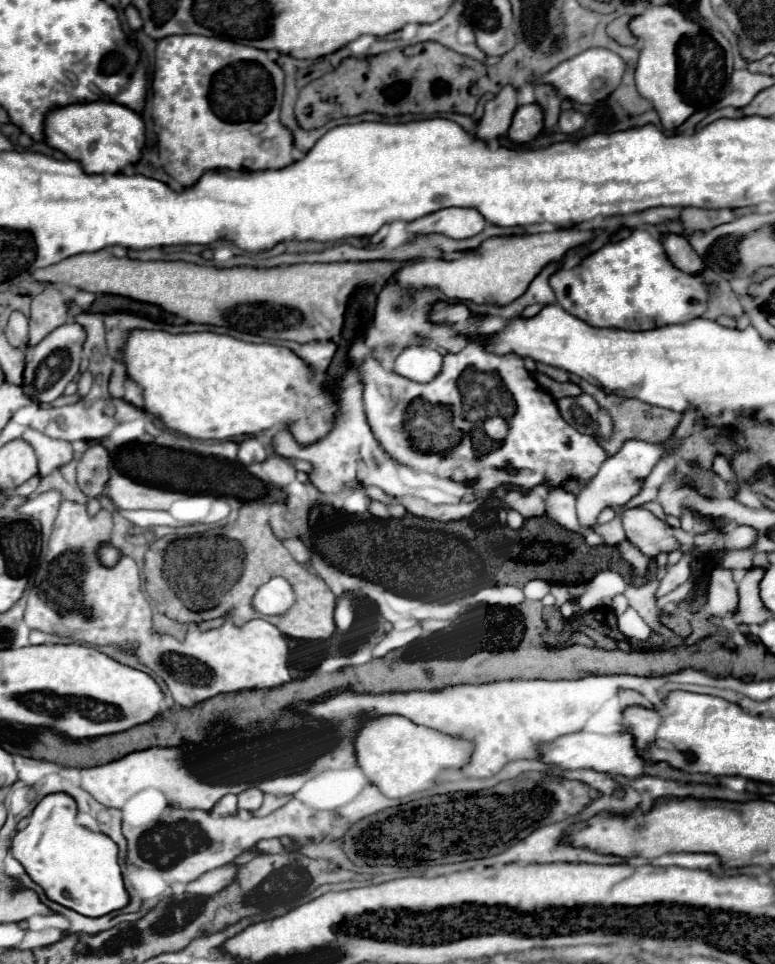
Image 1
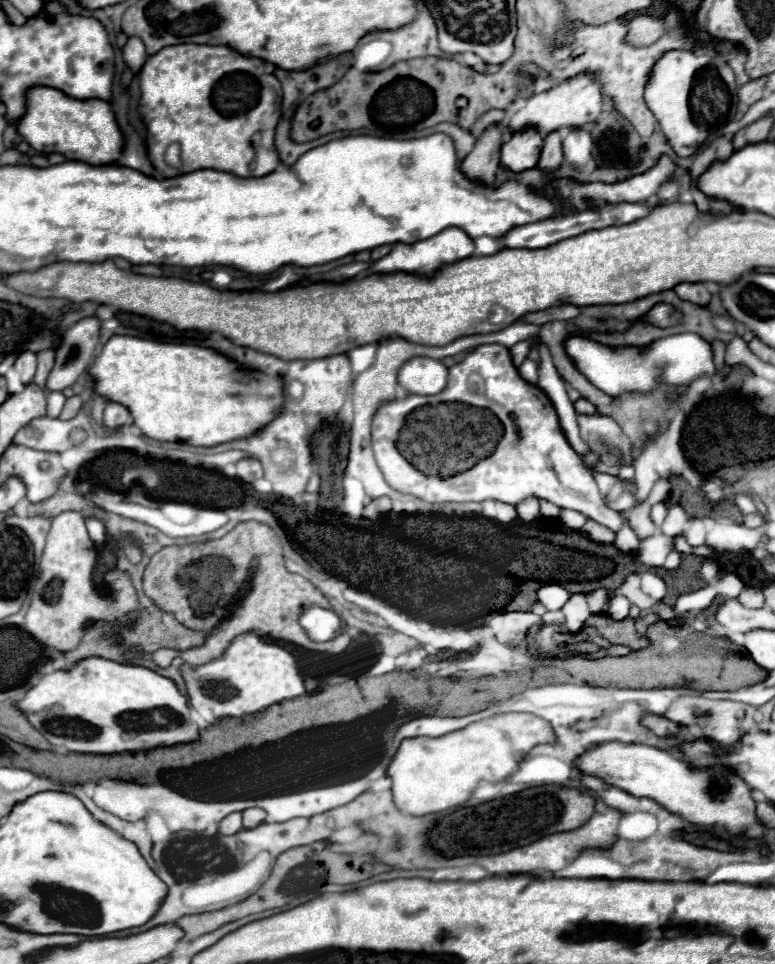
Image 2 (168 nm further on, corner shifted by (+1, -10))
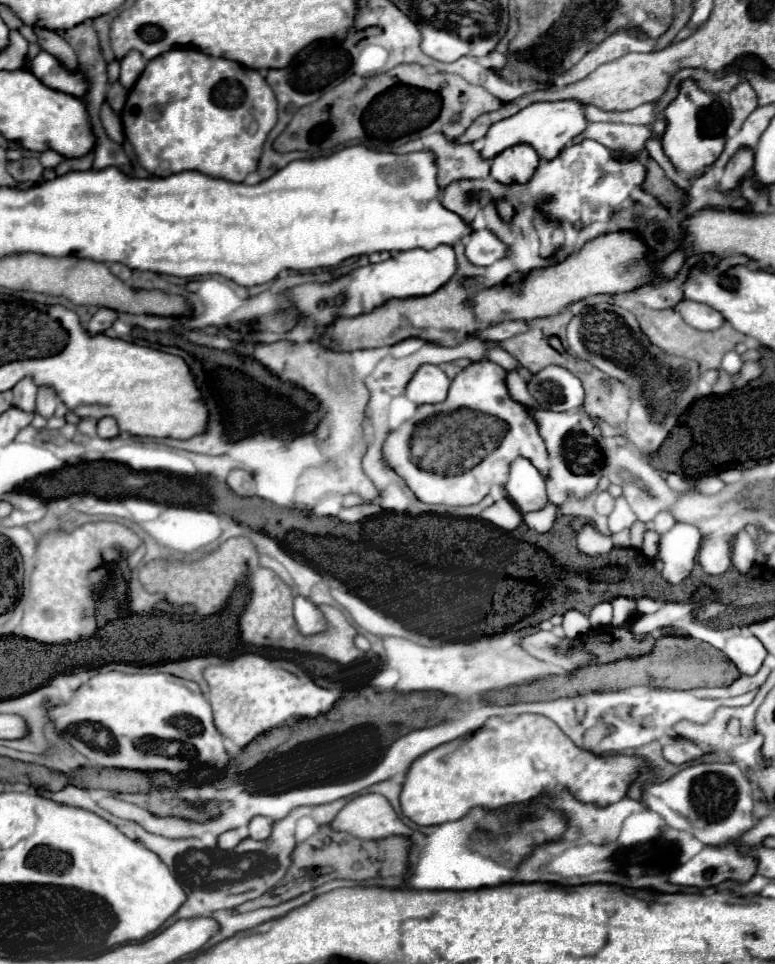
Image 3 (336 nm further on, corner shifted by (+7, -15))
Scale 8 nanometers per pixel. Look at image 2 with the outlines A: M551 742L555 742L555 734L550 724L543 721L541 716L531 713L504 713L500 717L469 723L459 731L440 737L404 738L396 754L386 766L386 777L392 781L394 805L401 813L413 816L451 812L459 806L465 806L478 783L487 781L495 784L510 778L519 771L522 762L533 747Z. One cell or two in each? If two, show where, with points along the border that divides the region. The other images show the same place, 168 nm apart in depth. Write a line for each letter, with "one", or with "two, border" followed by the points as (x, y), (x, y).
A: one

